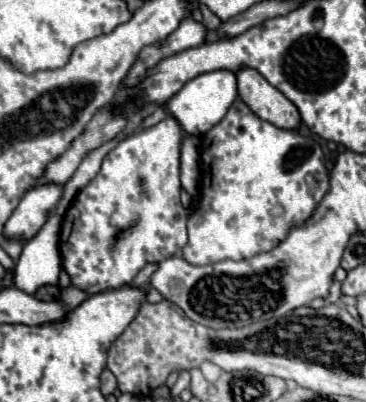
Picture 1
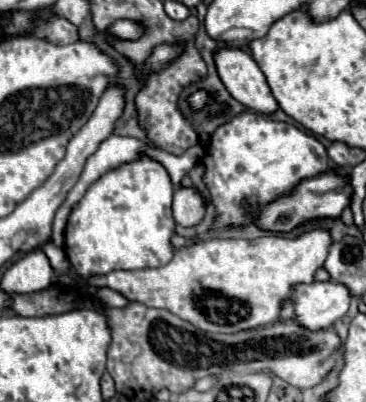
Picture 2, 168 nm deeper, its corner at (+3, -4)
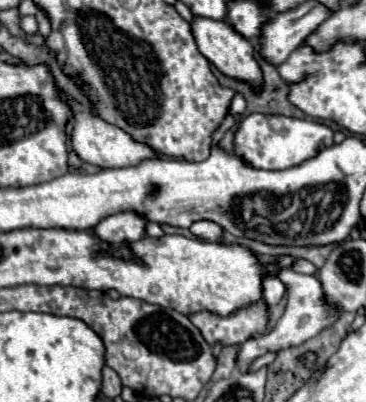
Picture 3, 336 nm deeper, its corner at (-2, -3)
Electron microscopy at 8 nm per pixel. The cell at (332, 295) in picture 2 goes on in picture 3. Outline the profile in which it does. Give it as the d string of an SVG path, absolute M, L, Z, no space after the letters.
M284 269L280 271L280 277L278 277L286 289L288 289L288 305L286 305L286 311L284 315L280 317L280 321L276 323L276 329L268 335L262 335L262 337L254 337L246 343L240 345L240 357L238 357L238 367L242 371L248 371L248 365L268 353L268 351L280 351L280 349L286 349L286 347L298 347L302 343L306 343L308 339L312 339L314 335L322 333L326 327L334 325L340 317L340 309L334 307L334 303L330 303L326 299L326 293L322 289L322 283L318 277L314 275L302 275L302 273L296 273L292 269Z

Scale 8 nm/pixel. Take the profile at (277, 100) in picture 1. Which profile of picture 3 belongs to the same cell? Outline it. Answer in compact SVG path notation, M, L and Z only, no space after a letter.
M194 17L192 31L194 31L194 39L196 39L200 53L208 61L212 61L220 73L224 73L230 79L238 79L238 81L248 83L256 93L262 91L262 87L264 87L262 69L254 57L254 47L248 39L238 35L226 21L214 21L214 19L206 19L206 17Z

